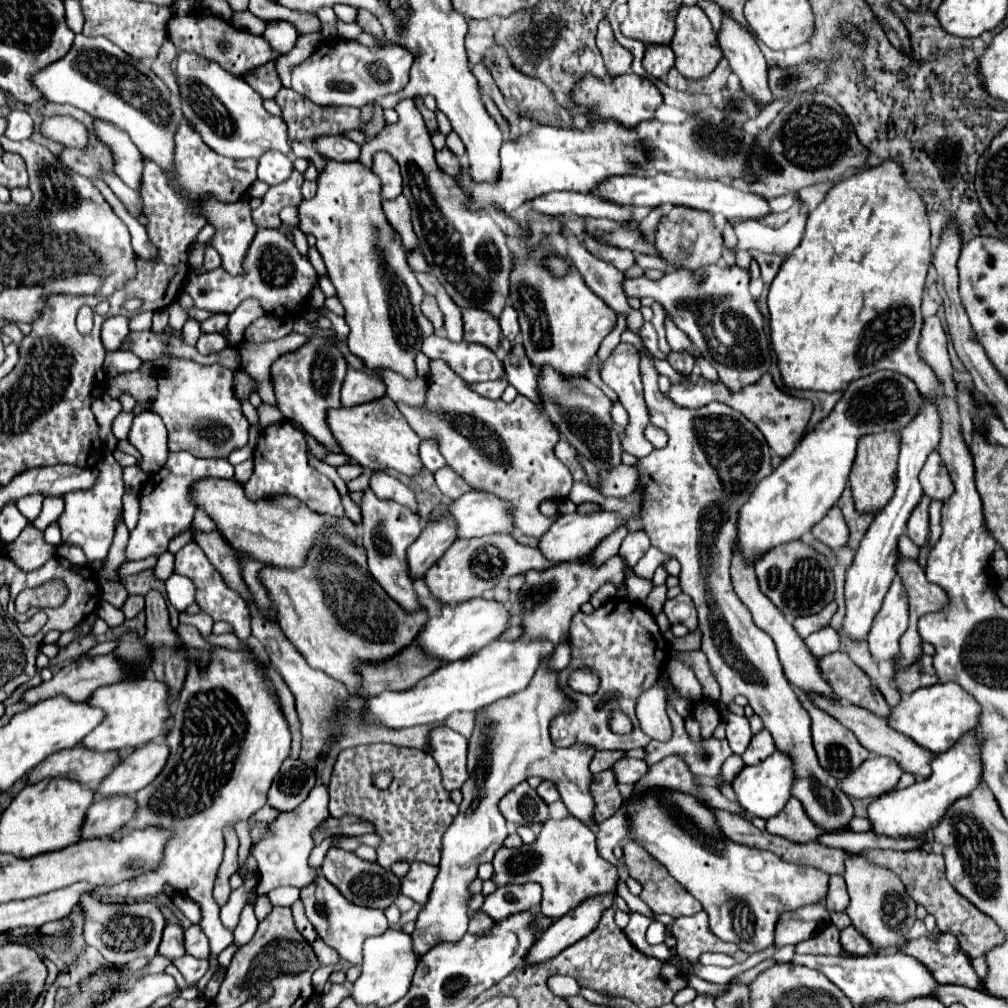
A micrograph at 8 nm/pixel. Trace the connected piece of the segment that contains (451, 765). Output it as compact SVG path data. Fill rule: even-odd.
M440 726L430 732L428 746L430 754L436 758L440 766L444 788L448 792L458 790L468 780L466 740L448 726Z

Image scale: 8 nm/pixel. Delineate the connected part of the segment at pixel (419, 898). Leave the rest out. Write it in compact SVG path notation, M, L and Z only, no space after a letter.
M412 862L408 874L400 882L400 894L412 898L418 904L428 902L428 894L436 880L438 866L430 866L424 862Z

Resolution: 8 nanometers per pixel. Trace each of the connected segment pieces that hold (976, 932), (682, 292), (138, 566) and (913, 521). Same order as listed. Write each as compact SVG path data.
M920 848L916 850L908 850L908 852L892 852L892 850L864 850L862 852L868 860L872 862L880 862L882 866L888 866L890 870L894 870L902 882L908 886L908 892L912 894L916 904L922 904L926 908L928 914L932 914L936 918L938 930L940 932L948 932L956 934L960 938L960 948L970 956L970 958L980 958L986 956L992 948L1004 944L1004 934L998 928L997 924L988 916L968 902L962 894L958 894L952 884L948 882L945 874L945 861L942 854L934 852L924 852Z
M712 264L708 266L708 278L704 278L704 286L696 286L696 282L692 282L692 272L674 270L664 274L660 280L650 280L646 276L624 278L622 290L628 298L650 296L660 302L664 310L672 314L676 326L686 332L700 354L716 368L720 380L730 390L742 390L768 372L770 366L770 348L764 336L762 314L748 292L748 284L750 276L746 270L738 266Z
M150 556L144 560L140 561L126 561L119 569L118 575L120 580L124 580L127 576L137 574L143 570L152 569L158 556Z
M924 496L920 506L916 506L916 510L912 512L912 518L908 520L908 530L906 530L910 540L920 548L928 546L928 534L930 534L930 528L928 528L928 504L930 504L930 498Z

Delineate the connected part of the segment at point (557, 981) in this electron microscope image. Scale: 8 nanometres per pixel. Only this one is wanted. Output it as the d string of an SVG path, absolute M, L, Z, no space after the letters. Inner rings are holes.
M550 976L546 984L556 996L576 996L580 992L578 982L570 976Z

